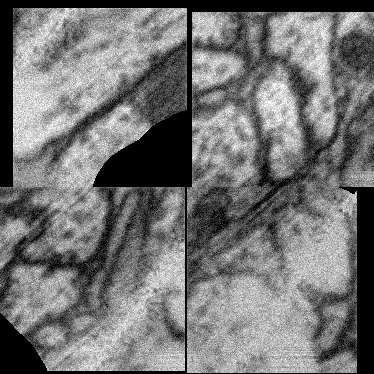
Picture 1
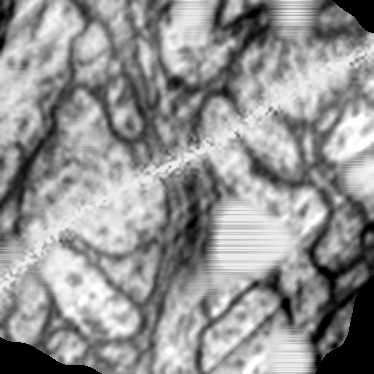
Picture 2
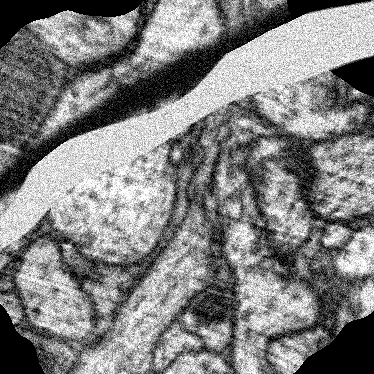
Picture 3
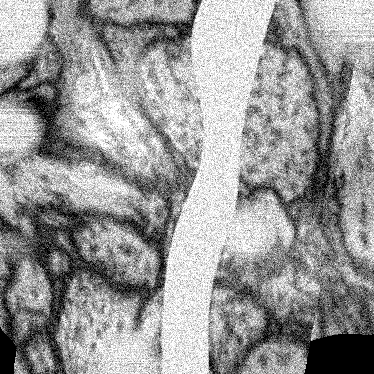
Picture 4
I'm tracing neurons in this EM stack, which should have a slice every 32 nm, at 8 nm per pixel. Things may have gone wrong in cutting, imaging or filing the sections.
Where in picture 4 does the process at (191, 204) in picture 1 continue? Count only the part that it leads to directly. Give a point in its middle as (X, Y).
(46, 66)

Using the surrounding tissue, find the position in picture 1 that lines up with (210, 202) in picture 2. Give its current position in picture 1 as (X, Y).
(359, 95)

